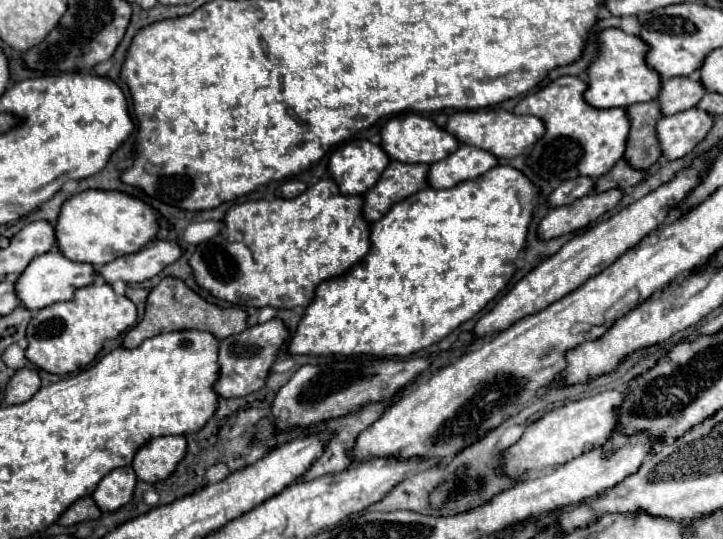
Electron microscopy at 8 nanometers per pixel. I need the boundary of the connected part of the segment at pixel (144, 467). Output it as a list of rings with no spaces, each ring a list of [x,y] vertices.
[[[157,437],[157,439],[151,439],[147,447],[141,447],[133,459],[133,471],[135,475],[141,479],[141,481],[147,481],[147,483],[157,483],[157,481],[163,481],[167,479],[175,469],[177,465],[181,463],[181,459],[187,455],[187,441],[185,437]]]

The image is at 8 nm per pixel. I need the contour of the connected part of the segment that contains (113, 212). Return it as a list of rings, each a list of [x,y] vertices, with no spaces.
[[[81,191],[63,203],[59,221],[55,225],[57,247],[71,261],[105,265],[117,257],[145,247],[159,231],[157,221],[159,213],[139,197],[127,195],[123,191]]]

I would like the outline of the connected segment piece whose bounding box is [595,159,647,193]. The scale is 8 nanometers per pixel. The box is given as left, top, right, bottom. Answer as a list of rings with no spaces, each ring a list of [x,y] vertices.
[[[621,159],[609,173],[595,179],[595,191],[601,193],[601,191],[607,191],[607,189],[615,189],[615,187],[627,189],[627,187],[641,183],[645,179],[645,175],[647,175],[645,169],[633,169],[629,165],[629,161]]]

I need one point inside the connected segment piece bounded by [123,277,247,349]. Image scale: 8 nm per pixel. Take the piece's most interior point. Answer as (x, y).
(171, 306)

